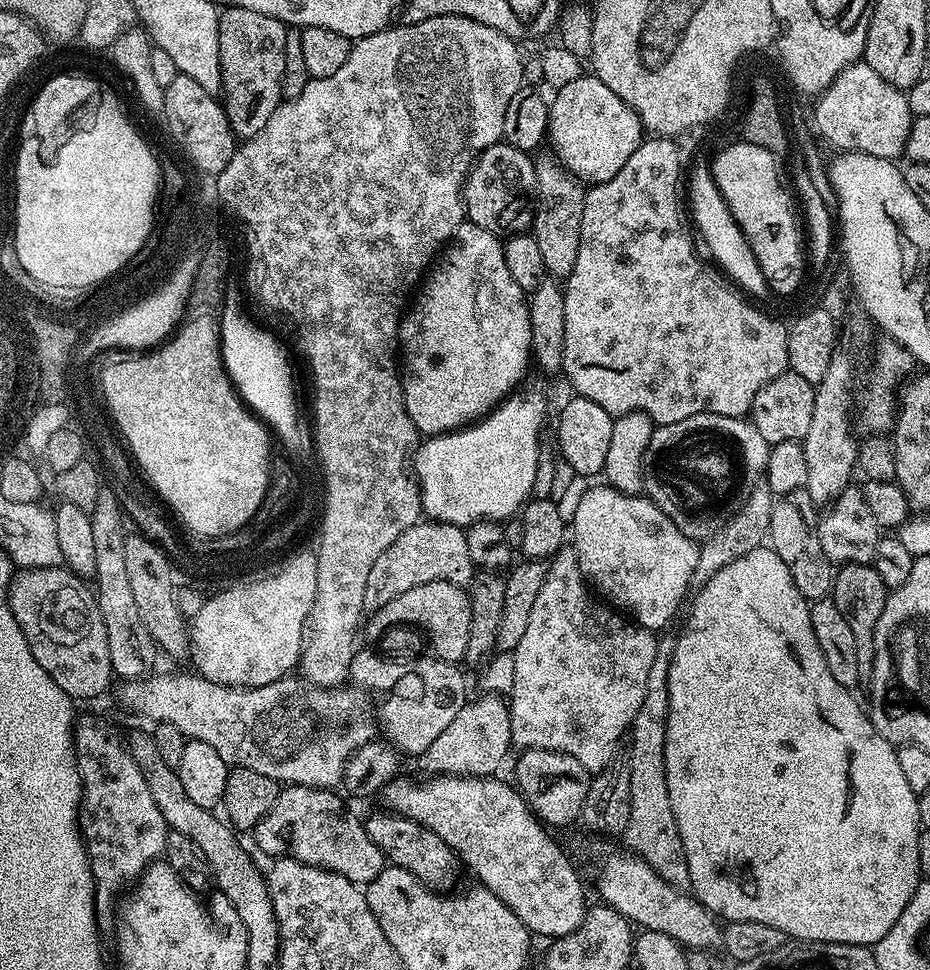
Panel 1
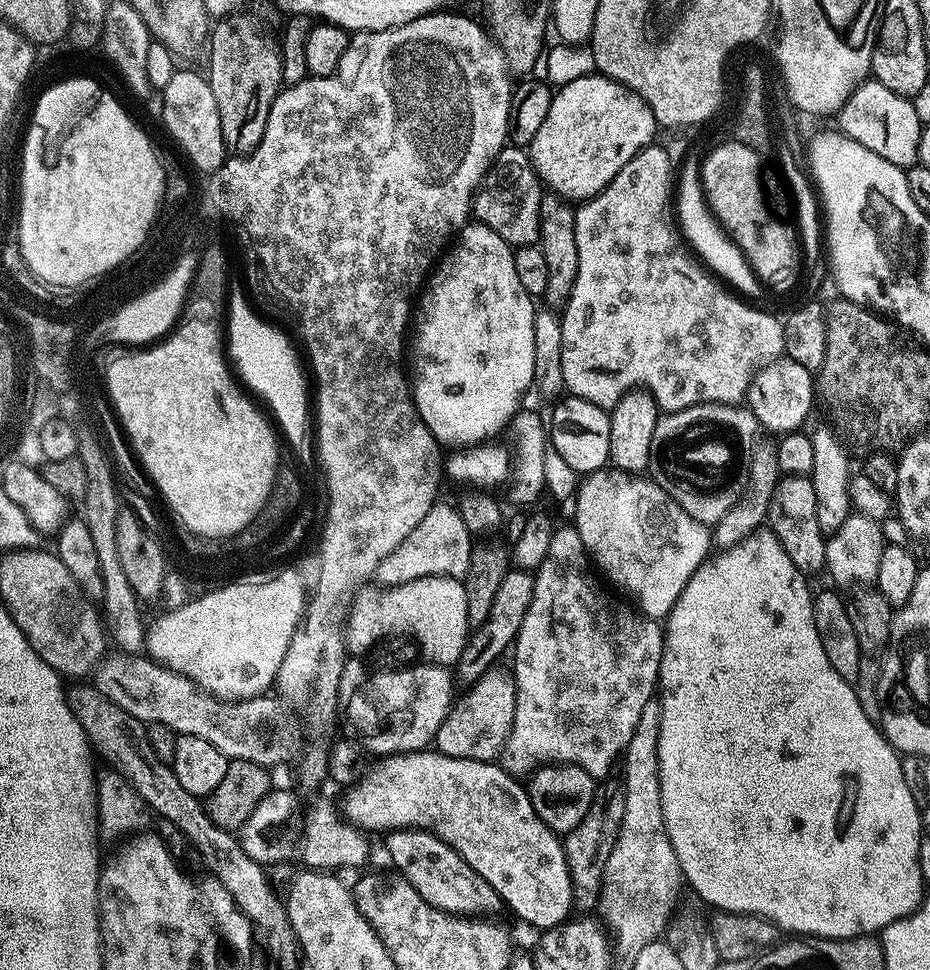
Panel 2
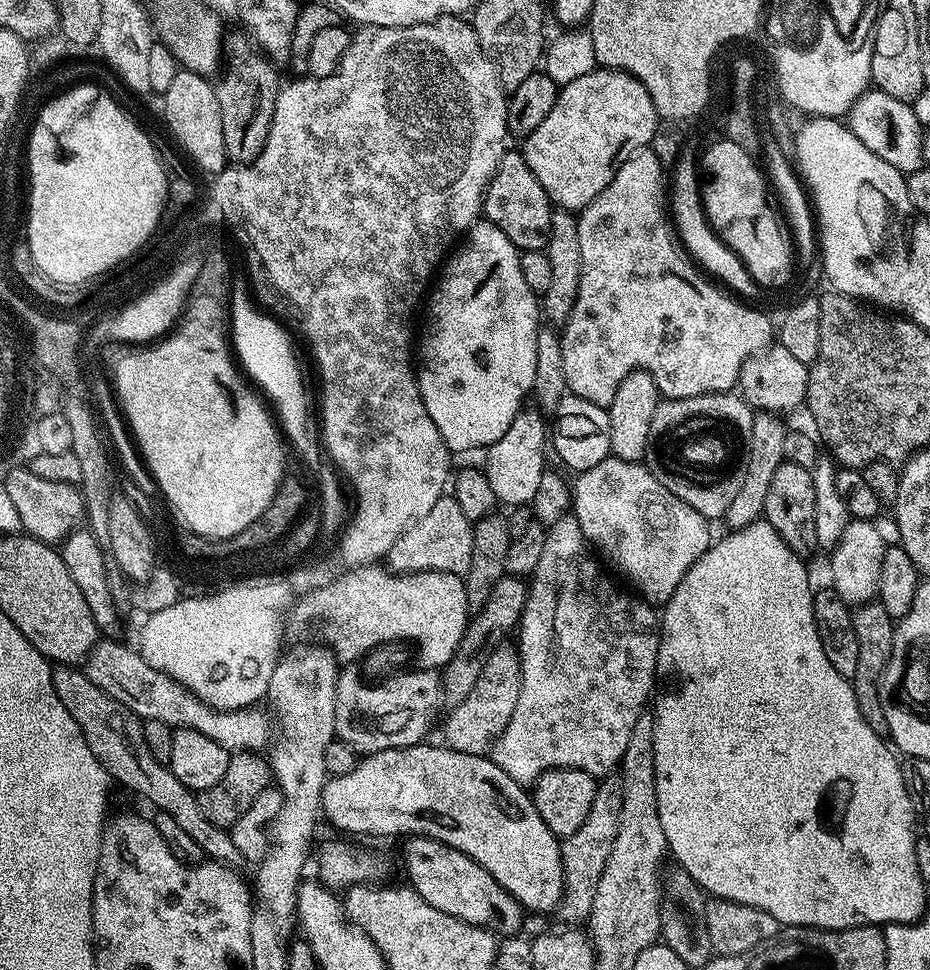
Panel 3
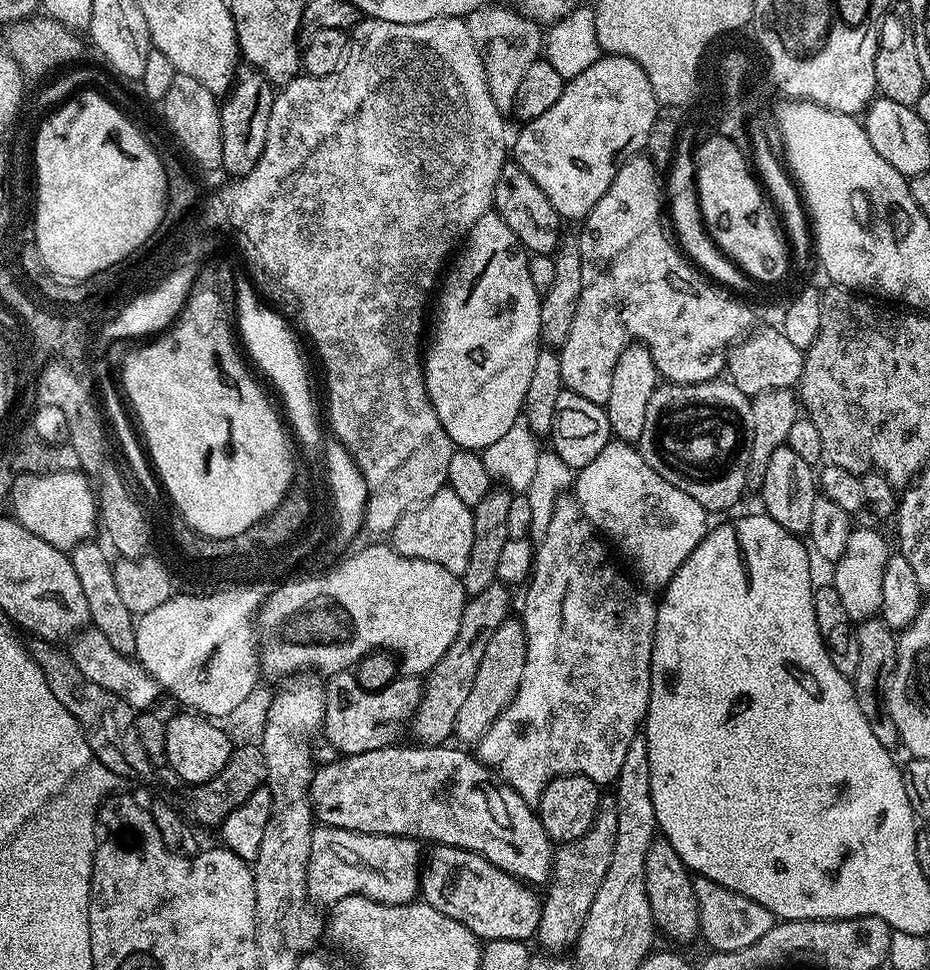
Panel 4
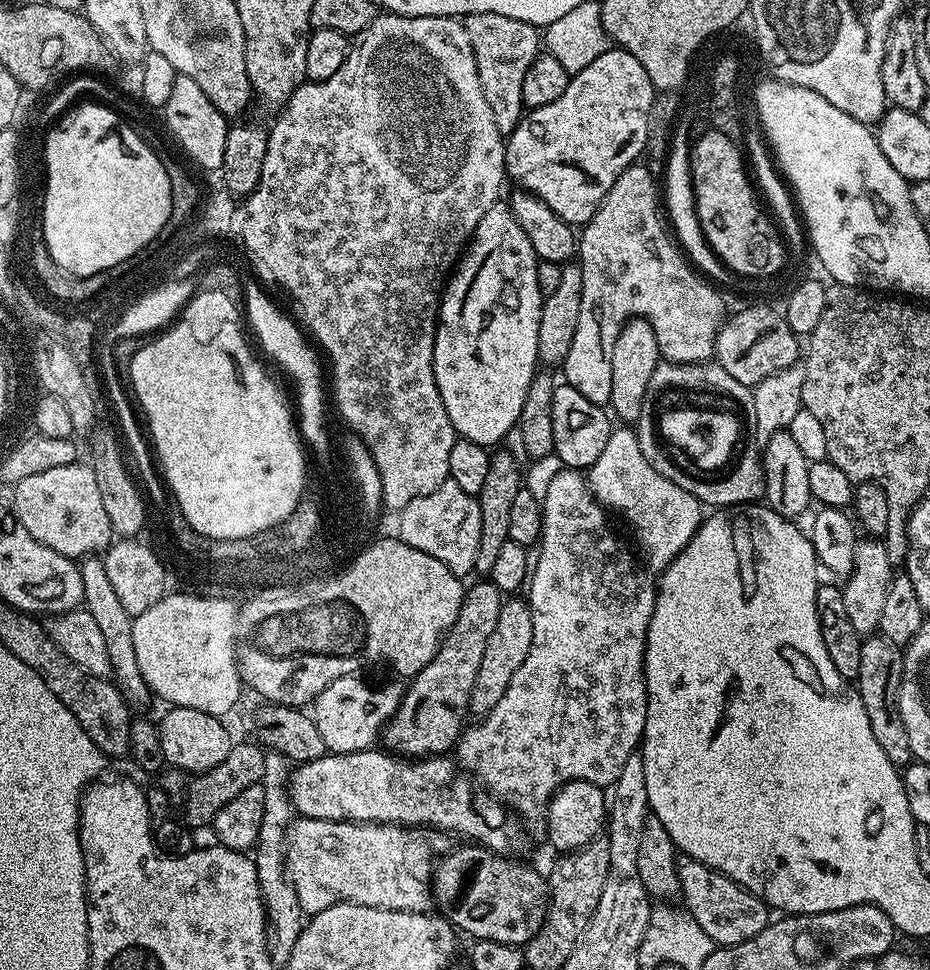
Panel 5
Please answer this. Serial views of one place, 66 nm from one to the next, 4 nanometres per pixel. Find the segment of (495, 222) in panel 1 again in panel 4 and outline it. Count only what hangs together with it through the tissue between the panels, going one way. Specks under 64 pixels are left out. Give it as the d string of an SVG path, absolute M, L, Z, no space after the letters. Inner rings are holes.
M514 162L504 163L502 174L498 174L498 182L494 186L492 208L500 215L502 222L506 222L510 230L514 230L518 242L529 253L537 256L552 256L560 247L562 217L558 214L558 210L554 210L554 206L550 206L550 198L546 198L546 194L538 190L538 182L534 182L534 178L530 178L530 174L522 170L522 166Z

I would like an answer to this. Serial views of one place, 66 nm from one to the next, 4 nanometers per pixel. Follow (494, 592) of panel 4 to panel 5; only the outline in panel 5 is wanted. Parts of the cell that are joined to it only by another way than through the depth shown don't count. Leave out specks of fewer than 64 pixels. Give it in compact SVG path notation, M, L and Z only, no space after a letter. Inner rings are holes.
M480 578L477 584L467 585L464 601L461 602L461 609L458 610L457 620L454 622L451 631L443 637L433 660L416 676L411 677L410 683L404 689L404 697L398 706L398 710L384 726L382 744L389 753L399 754L404 758L427 758L443 756L455 749L466 728L464 715L469 715L470 712L474 678L478 678L478 666L482 666L482 654L486 650L486 638L490 638L495 624L498 623L498 610L502 610L505 599L505 593L500 592L498 586L492 584L491 579Z

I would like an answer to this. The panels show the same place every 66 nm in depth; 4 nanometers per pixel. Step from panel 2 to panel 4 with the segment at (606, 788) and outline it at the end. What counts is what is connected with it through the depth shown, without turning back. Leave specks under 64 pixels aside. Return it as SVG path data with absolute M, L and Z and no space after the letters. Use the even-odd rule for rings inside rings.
M604 798L600 801L600 809L596 812L596 817L594 818L594 822L590 826L590 830L586 830L586 834L582 834L582 838L578 838L574 842L570 842L569 844L561 844L559 847L555 849L552 853L552 875L546 885L546 891L548 893L543 893L542 903L540 906L540 921L538 922L538 926L536 927L536 935L534 937L535 943L540 943L545 953L548 954L560 954L565 950L563 948L571 949L573 945L575 945L576 939L580 936L580 931L582 930L582 926L586 922L586 918L590 914L590 906L594 906L594 898L598 894L598 886L602 886L602 878L606 878L606 870L610 870L610 858L614 858L614 842L618 838L618 810L616 809L615 799L612 798Z

